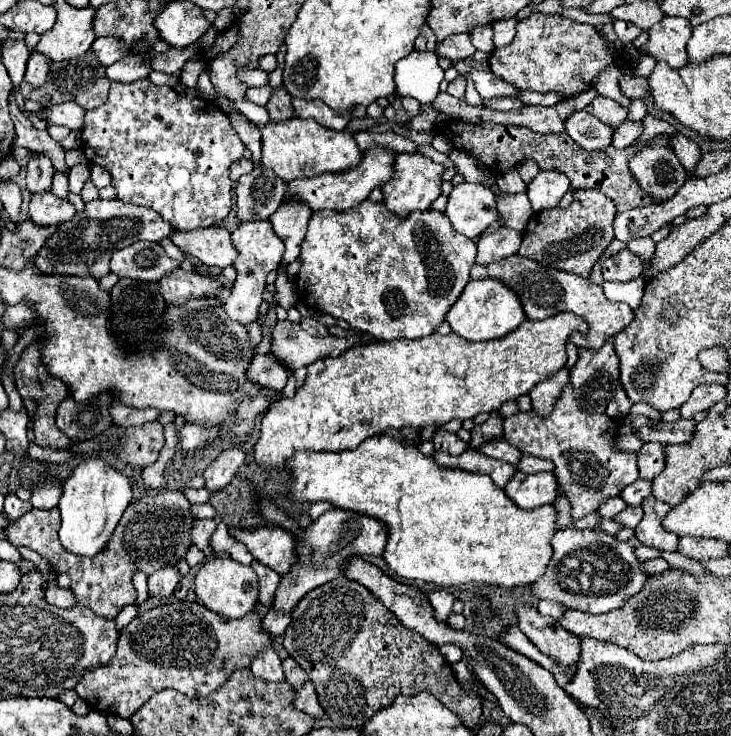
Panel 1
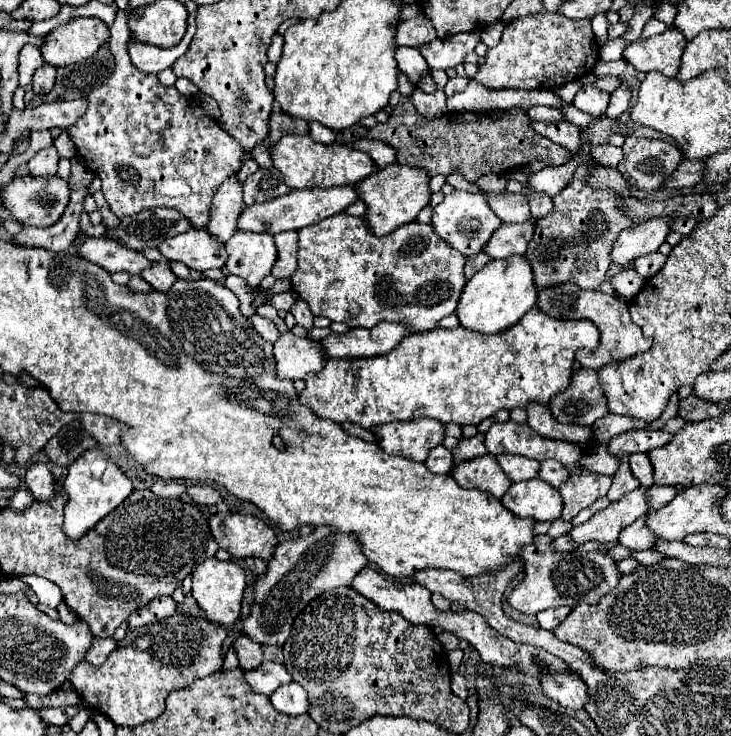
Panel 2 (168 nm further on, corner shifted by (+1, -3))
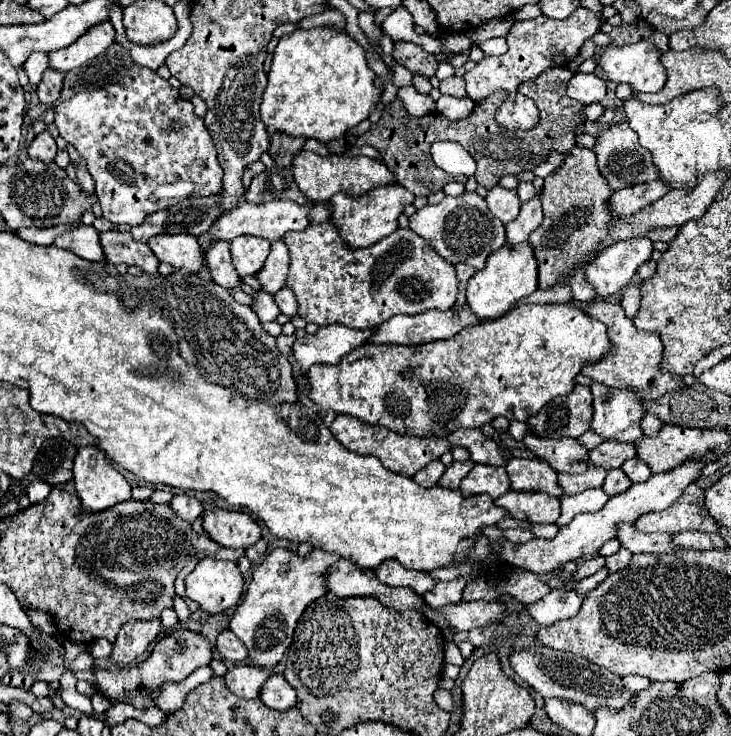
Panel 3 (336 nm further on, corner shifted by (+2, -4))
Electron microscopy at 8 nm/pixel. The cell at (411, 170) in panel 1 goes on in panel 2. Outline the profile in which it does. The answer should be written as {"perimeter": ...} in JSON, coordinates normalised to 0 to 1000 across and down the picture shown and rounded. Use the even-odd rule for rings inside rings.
{"perimeter":[[[542,221],[525,227],[517,235],[512,235],[506,240],[501,240],[498,246],[487,249],[484,257],[501,279],[498,295],[503,300],[506,314],[514,322],[525,322],[534,314],[539,314],[542,308],[566,300],[569,292],[575,289],[575,284],[583,281],[585,273],[588,273],[585,249],[588,249],[588,240],[580,232],[575,232],[569,227],[558,227],[558,224],[550,227],[550,224],[542,224]]]}

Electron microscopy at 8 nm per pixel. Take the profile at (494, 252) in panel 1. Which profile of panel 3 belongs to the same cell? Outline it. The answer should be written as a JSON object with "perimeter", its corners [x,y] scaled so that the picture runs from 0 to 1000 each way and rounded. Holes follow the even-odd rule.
{"perimeter":[[[732,266],[729,272],[713,277],[713,288],[710,293],[691,304],[691,313],[694,313],[694,332],[702,334],[702,332],[713,332],[713,329],[721,329],[726,315],[732,315],[743,302],[743,288],[740,288],[740,272],[737,266]]]}

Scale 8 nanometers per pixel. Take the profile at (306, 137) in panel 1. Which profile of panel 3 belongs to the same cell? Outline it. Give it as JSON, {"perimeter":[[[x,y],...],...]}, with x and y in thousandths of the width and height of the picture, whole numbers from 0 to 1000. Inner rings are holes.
{"perimeter":[[[412,204],[401,215],[398,228],[401,228],[401,242],[404,242],[406,253],[409,253],[409,258],[428,274],[450,272],[461,261],[497,264],[497,258],[508,258],[510,253],[540,247],[540,239],[535,239],[532,228],[527,228],[524,220],[502,215],[502,212],[461,212],[461,209],[450,209],[450,215],[447,215],[447,212],[436,212],[431,207],[423,207],[423,204]]]}

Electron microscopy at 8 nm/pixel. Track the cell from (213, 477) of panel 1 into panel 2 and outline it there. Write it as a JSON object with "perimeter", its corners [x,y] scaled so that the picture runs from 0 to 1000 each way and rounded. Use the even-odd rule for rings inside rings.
{"perimeter":[[[260,659],[254,664],[254,673],[268,683],[268,686],[295,686],[301,678],[301,670],[290,662],[282,659]]]}

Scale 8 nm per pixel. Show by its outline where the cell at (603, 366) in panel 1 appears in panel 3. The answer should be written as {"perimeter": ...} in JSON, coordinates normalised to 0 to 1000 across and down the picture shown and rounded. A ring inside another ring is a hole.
{"perimeter":[[[789,522],[776,541],[754,543],[743,557],[726,571],[721,571],[724,582],[743,595],[770,595],[787,592],[792,595],[800,584],[808,582],[811,571],[811,538],[806,524]]]}

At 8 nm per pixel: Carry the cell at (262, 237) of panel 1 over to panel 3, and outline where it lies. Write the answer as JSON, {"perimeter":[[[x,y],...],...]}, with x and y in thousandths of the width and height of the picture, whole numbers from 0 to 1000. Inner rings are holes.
{"perimeter":[[[324,321],[319,329],[316,329],[316,353],[319,353],[319,361],[327,372],[327,378],[335,378],[335,375],[349,375],[365,348],[368,348],[368,329],[360,326],[360,323],[349,323],[349,321]]]}

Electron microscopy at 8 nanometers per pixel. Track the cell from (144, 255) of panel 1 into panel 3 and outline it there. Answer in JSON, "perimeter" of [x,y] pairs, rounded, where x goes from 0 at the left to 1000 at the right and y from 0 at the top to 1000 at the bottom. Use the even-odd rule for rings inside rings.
{"perimeter":[[[108,307],[103,313],[81,321],[73,334],[94,340],[122,356],[146,356],[141,348],[141,334],[135,329],[135,315],[127,307]]]}

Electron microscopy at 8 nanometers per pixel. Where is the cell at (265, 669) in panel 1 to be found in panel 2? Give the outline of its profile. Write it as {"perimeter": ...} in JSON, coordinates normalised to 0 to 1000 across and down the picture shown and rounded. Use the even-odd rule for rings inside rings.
{"perimeter":[[[331,863],[320,871],[320,885],[323,885],[323,893],[328,898],[328,906],[331,909],[350,909],[358,904],[358,879],[353,874],[347,874],[342,865]]]}

